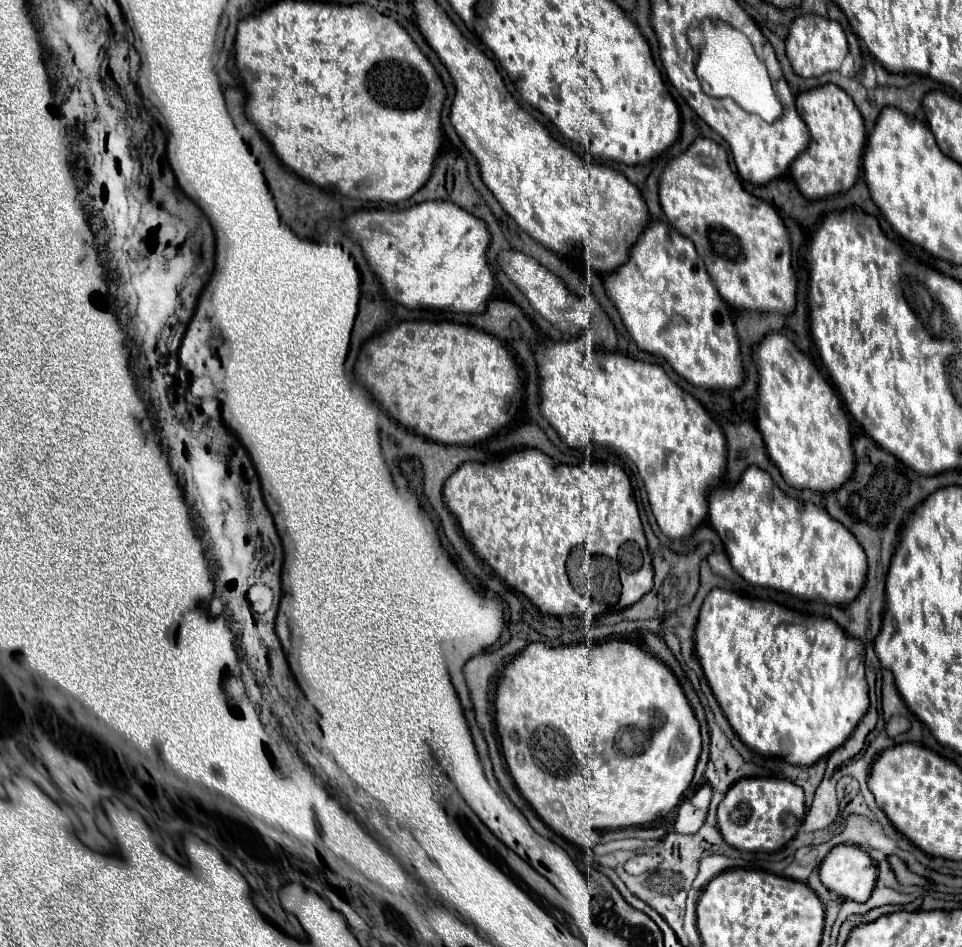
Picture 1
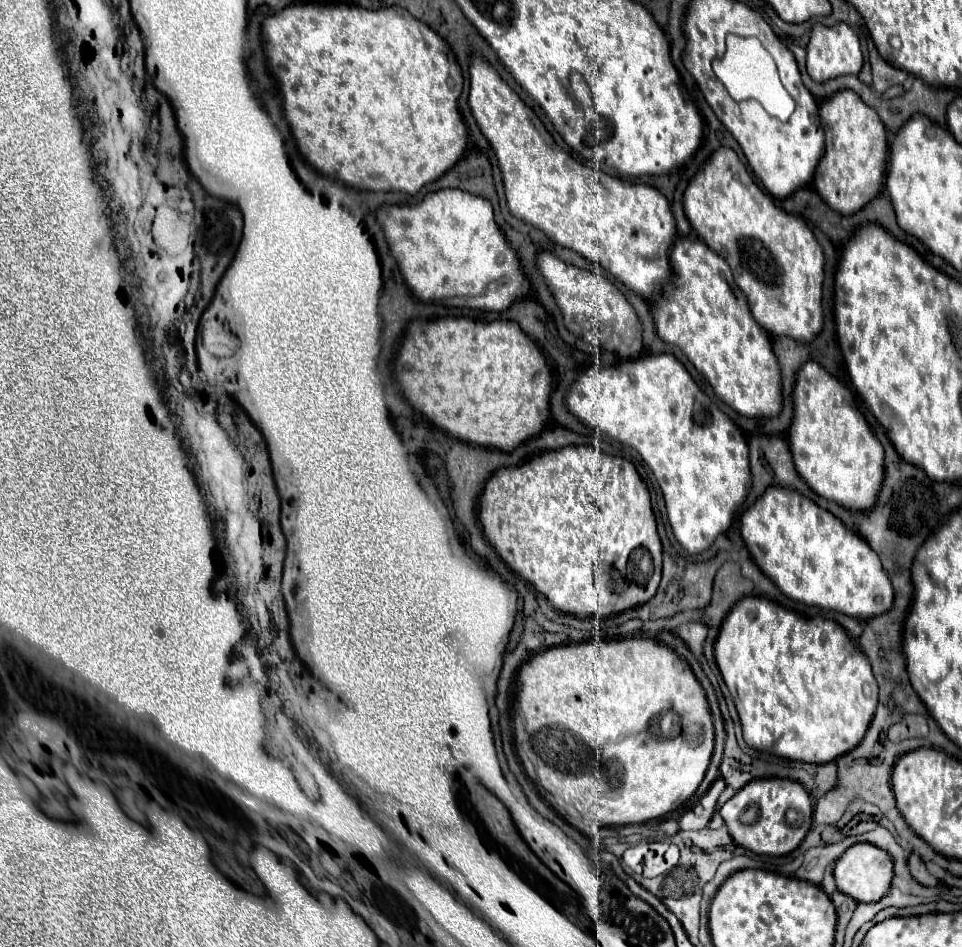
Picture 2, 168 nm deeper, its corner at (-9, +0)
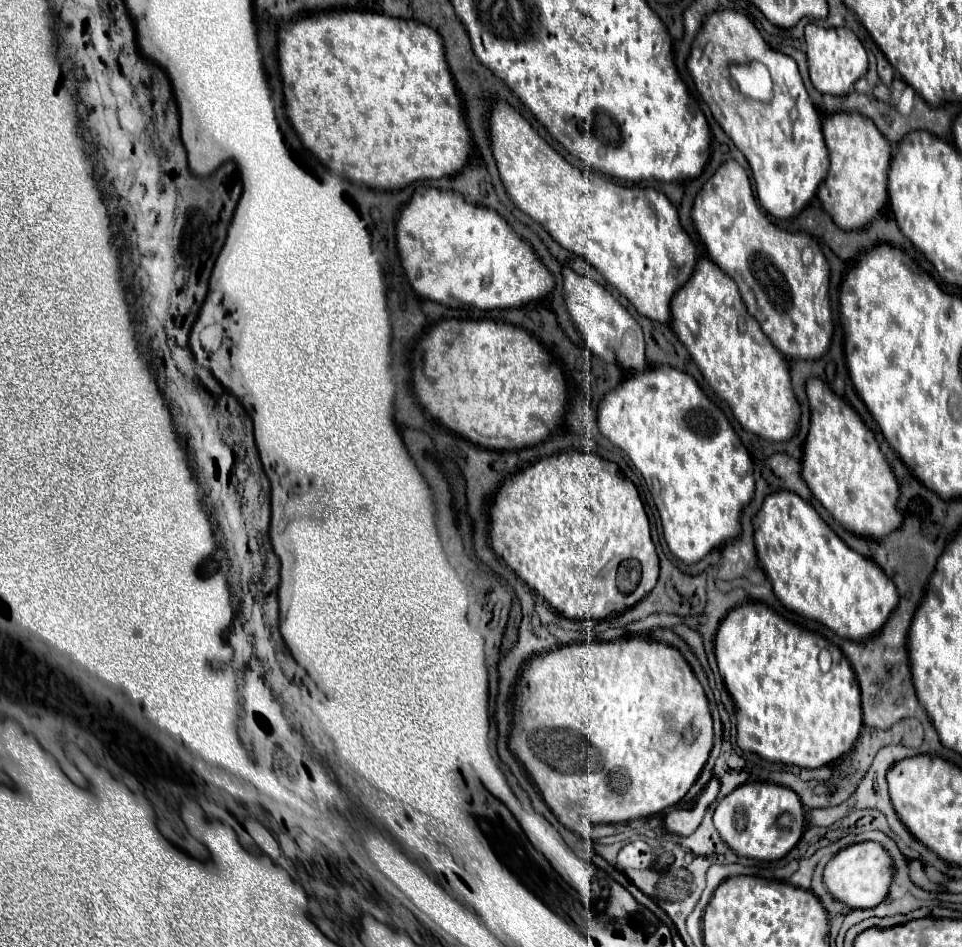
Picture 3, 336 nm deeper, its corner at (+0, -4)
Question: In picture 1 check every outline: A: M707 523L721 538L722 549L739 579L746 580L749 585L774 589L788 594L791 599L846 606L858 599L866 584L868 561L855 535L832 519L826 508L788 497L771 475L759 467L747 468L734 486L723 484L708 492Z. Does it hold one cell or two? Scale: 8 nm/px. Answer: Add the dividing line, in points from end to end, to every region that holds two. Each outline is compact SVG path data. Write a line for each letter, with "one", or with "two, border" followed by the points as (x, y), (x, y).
A: one

